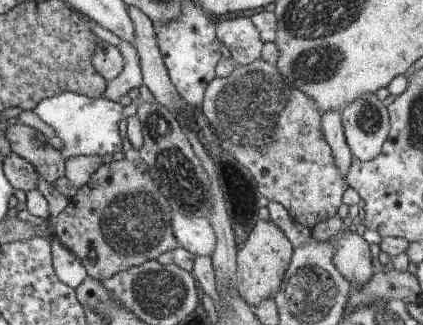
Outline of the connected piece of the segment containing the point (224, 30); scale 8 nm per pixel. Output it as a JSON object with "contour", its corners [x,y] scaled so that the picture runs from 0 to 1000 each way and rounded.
{"contour":[[[584,49],[522,62],[515,74],[515,120],[572,200],[591,200],[619,178],[626,132],[600,65]]]}

